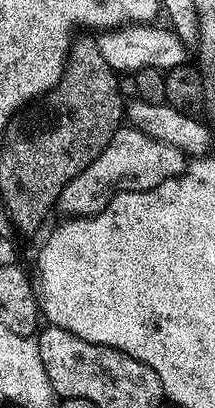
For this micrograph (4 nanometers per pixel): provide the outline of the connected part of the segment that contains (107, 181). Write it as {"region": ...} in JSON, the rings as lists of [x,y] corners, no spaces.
{"region":[[[122,126],[110,138],[106,150],[82,170],[71,182],[62,190],[62,194],[56,199],[56,208],[64,211],[63,214],[68,218],[79,218],[81,216],[96,216],[104,211],[105,206],[112,201],[118,193],[123,190],[126,192],[149,192],[151,188],[157,188],[162,182],[179,177],[186,167],[186,157],[183,152],[179,152],[174,146],[166,146],[166,142],[158,142],[146,134],[142,134],[137,128]]]}

